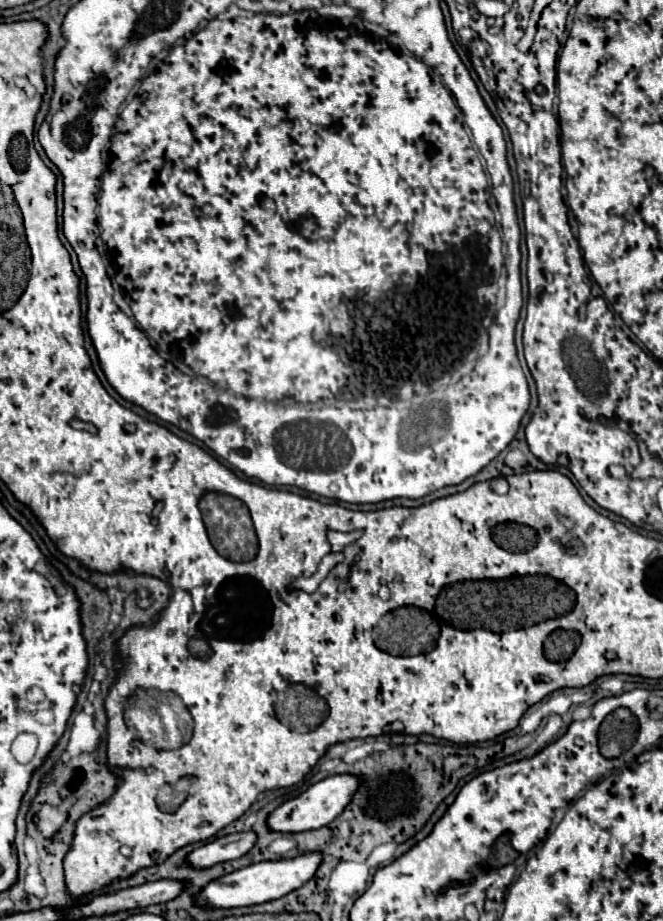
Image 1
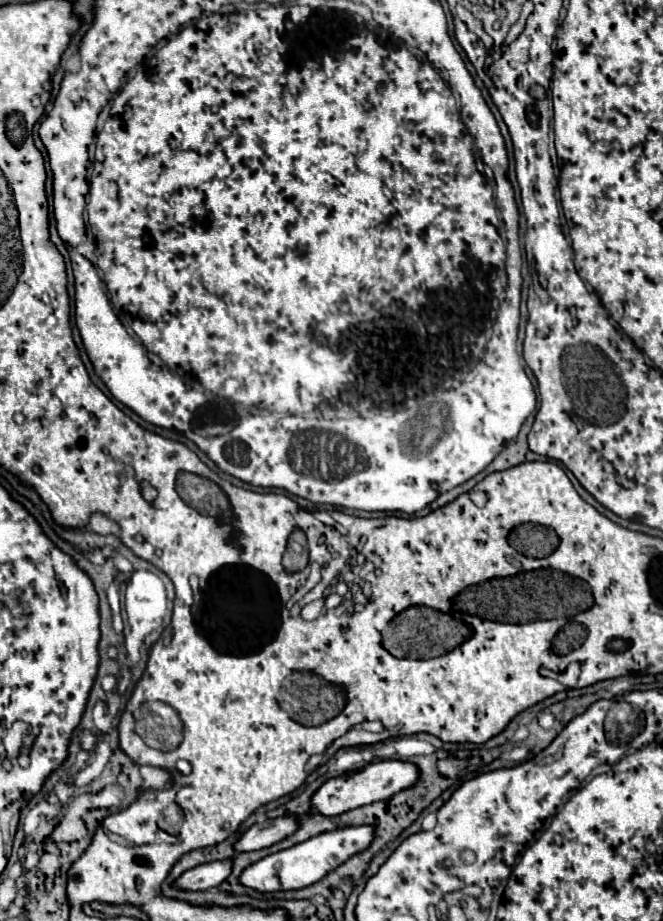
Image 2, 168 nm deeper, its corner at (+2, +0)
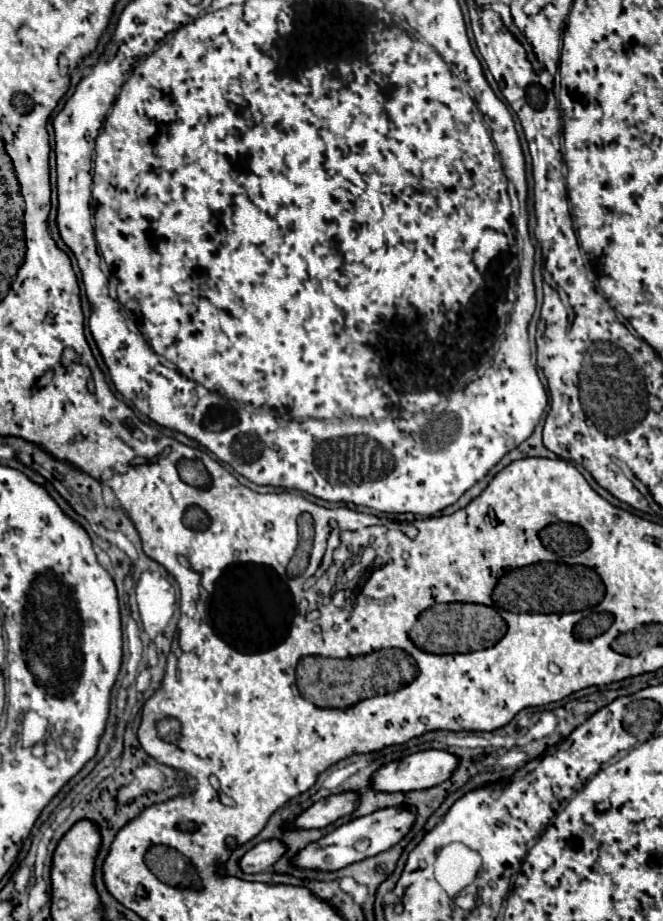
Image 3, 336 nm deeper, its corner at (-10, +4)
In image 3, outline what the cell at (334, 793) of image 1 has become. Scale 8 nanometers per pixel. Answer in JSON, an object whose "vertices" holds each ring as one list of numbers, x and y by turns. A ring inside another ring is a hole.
{"vertices":[[444,750,416,752,376,770,372,788,380,792,426,790,438,786,440,782,446,782,458,764,460,758]]}

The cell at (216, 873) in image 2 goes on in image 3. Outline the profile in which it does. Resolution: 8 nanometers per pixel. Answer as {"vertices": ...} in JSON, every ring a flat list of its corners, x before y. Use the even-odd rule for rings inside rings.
{"vertices":[[272,838,272,840,264,840,260,844,256,844,250,852,246,852,240,860,240,868,248,874,254,872,264,872,270,870,286,852,288,848,284,846,284,842]]}

